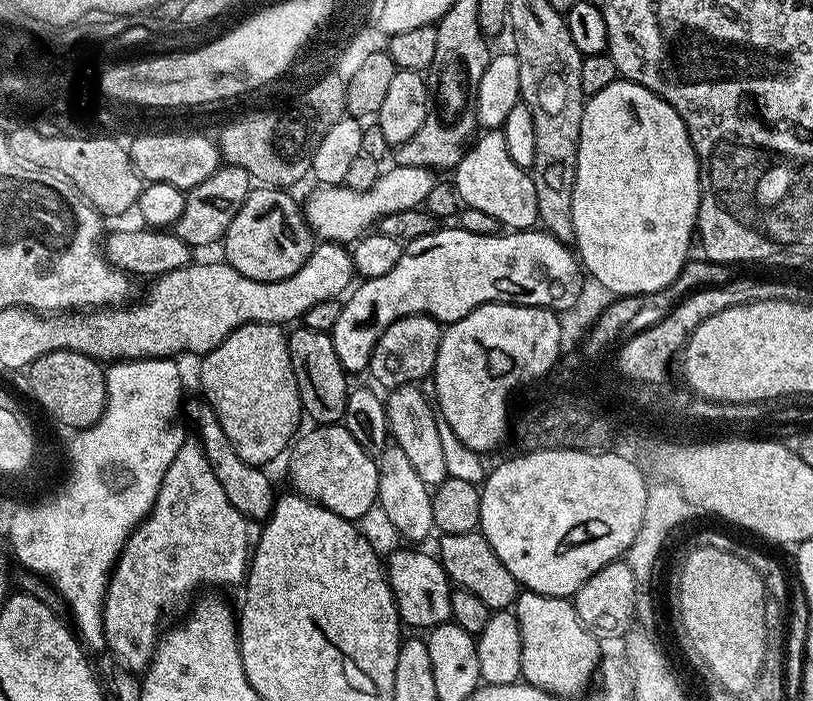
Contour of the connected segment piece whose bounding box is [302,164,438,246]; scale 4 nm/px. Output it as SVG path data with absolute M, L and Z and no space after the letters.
M400 164L397 168L390 169L389 172L388 169L381 171L378 182L374 182L374 186L370 186L370 190L354 190L339 184L316 186L313 192L309 194L308 201L303 201L302 211L304 219L308 221L309 228L321 241L348 246L365 235L371 229L368 227L371 224L373 227L386 214L421 207L426 194L430 194L430 190L434 190L436 183L438 183L438 176L435 176L430 169L423 168L420 164Z

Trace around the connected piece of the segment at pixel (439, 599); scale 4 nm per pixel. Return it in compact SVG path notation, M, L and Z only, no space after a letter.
M404 546L401 552L396 552L392 557L386 560L386 575L388 583L392 585L392 596L396 599L396 607L400 609L400 619L405 625L412 628L424 628L431 630L439 624L446 624L451 621L452 611L450 610L450 598L454 591L454 585L449 580L446 570L435 555L428 552L415 552L415 547Z

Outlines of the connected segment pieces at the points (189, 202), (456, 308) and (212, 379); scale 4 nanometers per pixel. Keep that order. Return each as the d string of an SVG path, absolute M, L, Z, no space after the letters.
M233 164L217 168L214 174L210 174L210 178L187 189L184 209L174 225L176 236L196 250L214 243L215 240L216 243L223 241L230 222L234 222L234 214L238 214L238 210L246 202L249 191L250 177L246 170Z
M440 226L436 231L426 234L417 240L409 240L404 244L402 258L389 272L378 278L367 278L368 312L372 315L372 324L377 333L384 332L395 320L404 316L428 316L439 320L441 325L447 326L465 318L475 308L483 304L504 304L504 298L516 296L520 304L527 300L538 300L534 294L526 294L528 290L538 288L538 284L548 284L556 288L564 288L566 292L574 292L574 288L581 288L582 265L577 253L565 241L554 238L543 230L504 230L499 234L470 234L470 230L462 230L459 226Z
M244 324L201 360L203 399L214 410L222 430L226 430L226 438L230 438L238 458L248 464L268 466L271 460L283 457L302 421L298 382L290 366L285 329L278 324Z

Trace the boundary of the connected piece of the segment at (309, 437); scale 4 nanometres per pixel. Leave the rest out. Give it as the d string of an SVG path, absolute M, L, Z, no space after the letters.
M343 423L322 424L313 429L313 432L306 433L304 437L301 435L291 445L287 457L288 470L297 487L295 489L308 499L317 501L326 510L347 520L360 522L378 504L380 469L377 461L366 450L362 450L358 442L354 442L354 434L350 434Z

